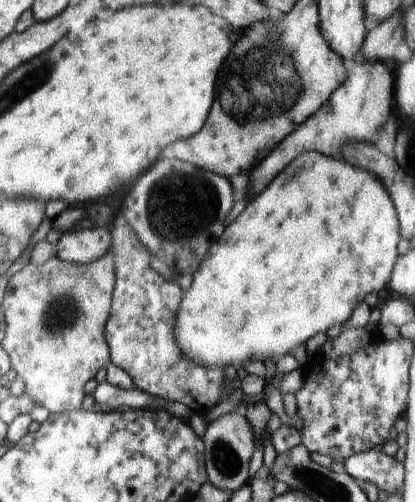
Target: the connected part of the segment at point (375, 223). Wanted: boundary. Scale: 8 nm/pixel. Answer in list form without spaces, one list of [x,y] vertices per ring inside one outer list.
[[[305,152],[299,154],[289,166],[287,166],[287,188],[279,188],[279,176],[275,182],[271,182],[255,200],[247,204],[247,208],[225,227],[223,234],[210,246],[203,262],[199,265],[197,272],[193,274],[193,281],[188,290],[183,294],[183,300],[179,304],[179,310],[175,316],[176,324],[173,324],[173,336],[179,346],[179,350],[189,356],[191,362],[211,368],[235,367],[236,370],[243,368],[248,360],[261,360],[264,362],[270,358],[277,362],[289,353],[298,353],[305,346],[307,340],[319,332],[327,332],[335,325],[345,325],[351,318],[355,306],[365,300],[367,294],[373,290],[377,293],[381,288],[387,288],[387,280],[391,276],[391,270],[395,268],[397,254],[397,242],[399,242],[399,224],[397,224],[397,212],[395,206],[383,188],[381,180],[365,172],[361,168],[353,168],[347,164],[341,164],[341,160],[335,160],[331,156],[323,156],[317,152]]]

